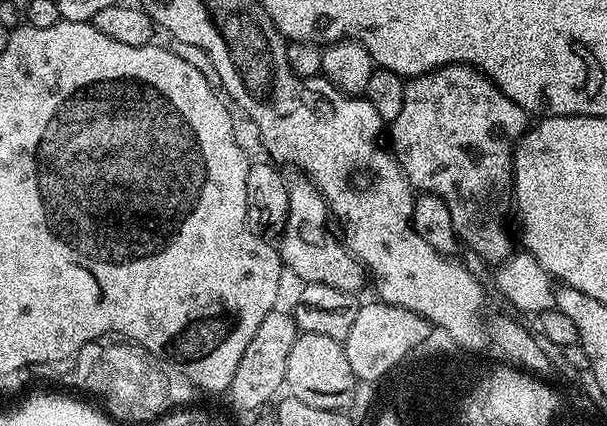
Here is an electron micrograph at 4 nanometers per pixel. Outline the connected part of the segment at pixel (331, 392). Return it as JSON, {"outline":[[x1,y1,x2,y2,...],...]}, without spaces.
{"outline":[[301,332,287,353,284,389,288,397,303,400,303,404,311,404,311,408,345,410,352,404,359,383,351,372,351,364,347,364,344,345,338,339]]}

